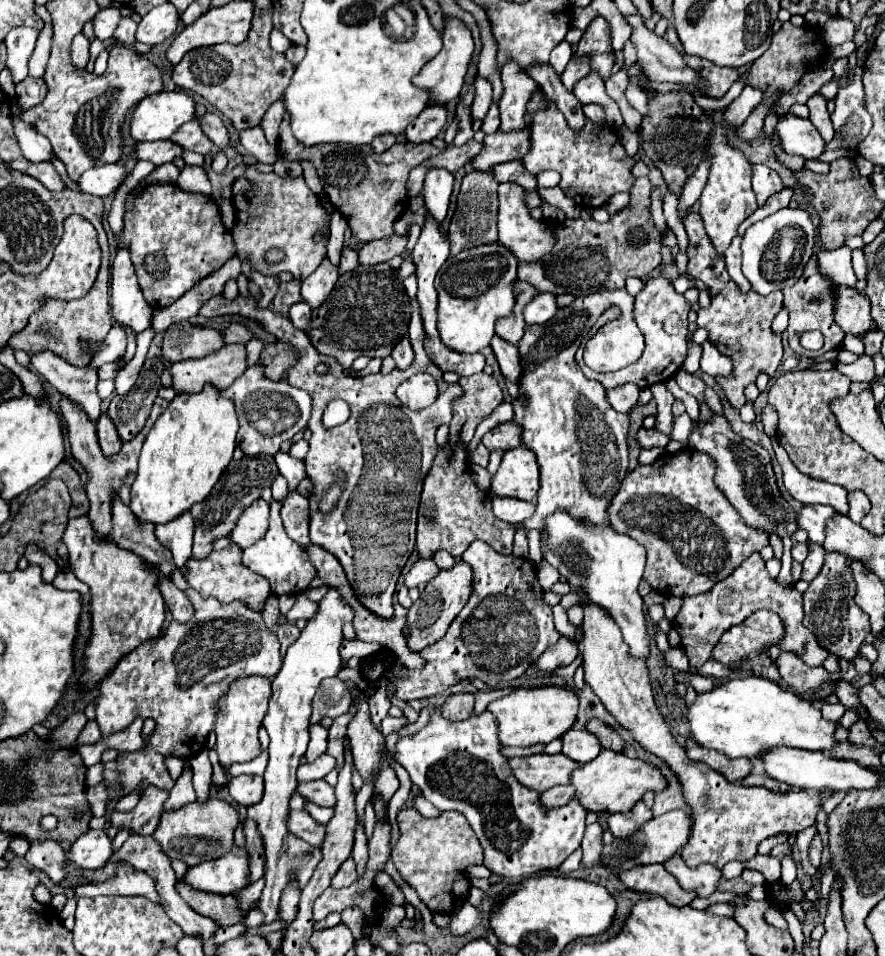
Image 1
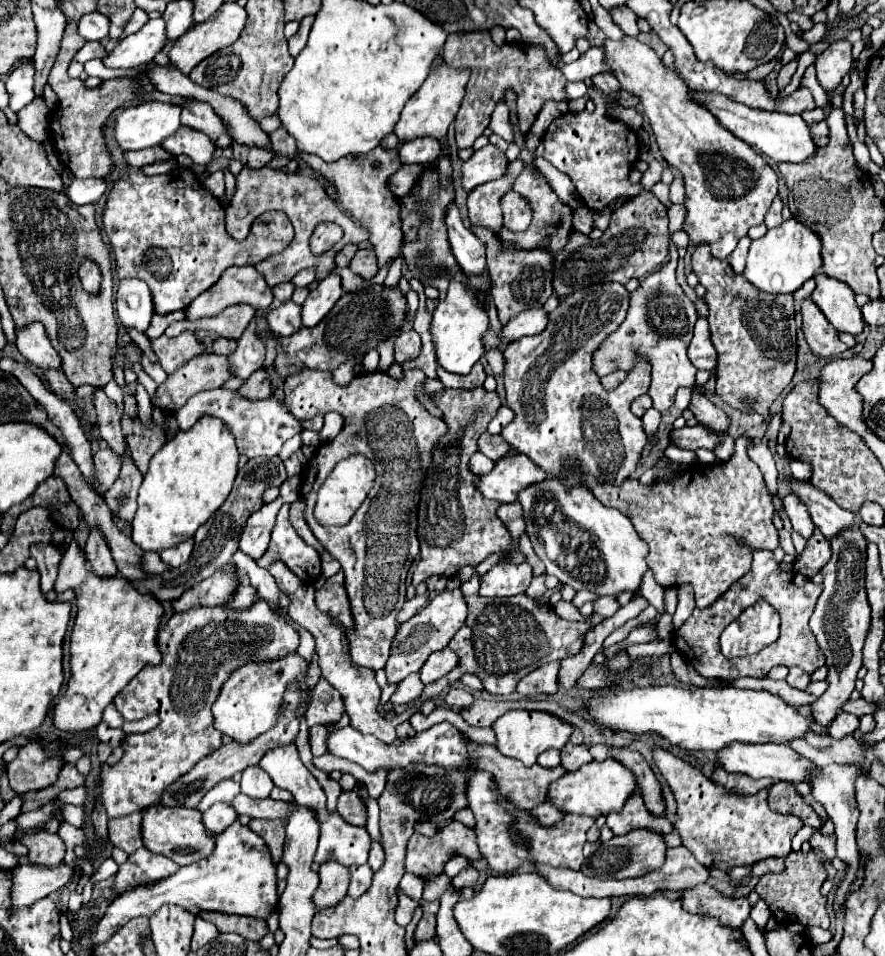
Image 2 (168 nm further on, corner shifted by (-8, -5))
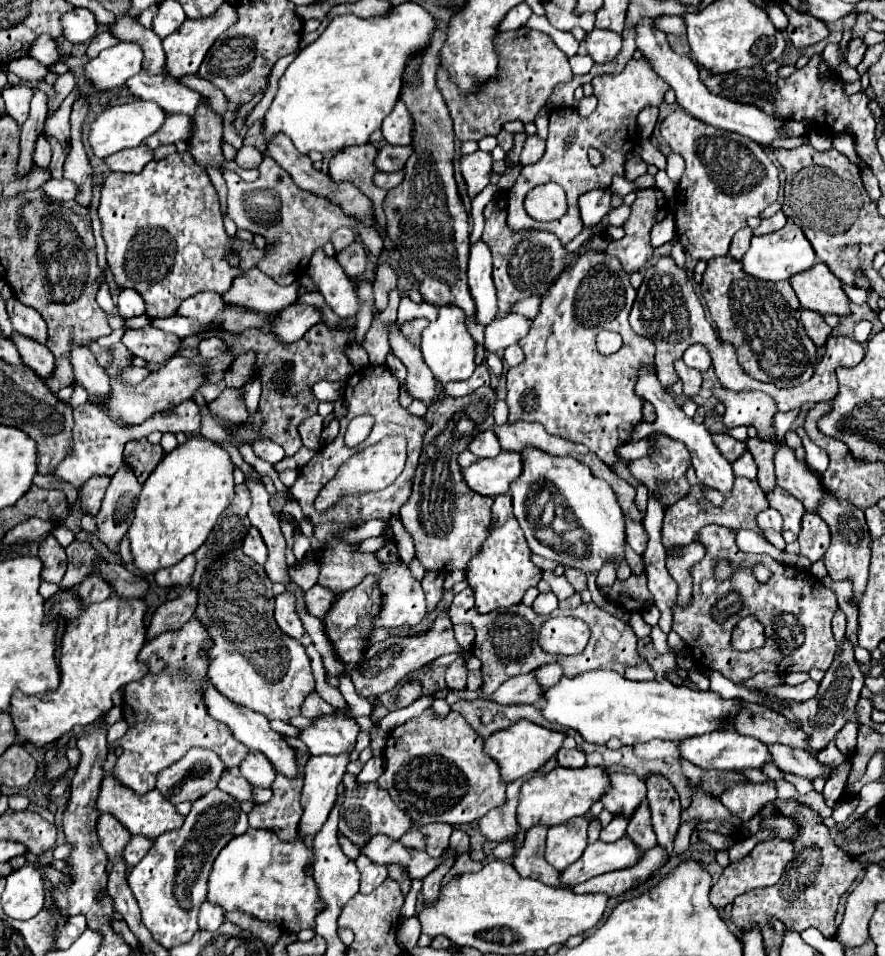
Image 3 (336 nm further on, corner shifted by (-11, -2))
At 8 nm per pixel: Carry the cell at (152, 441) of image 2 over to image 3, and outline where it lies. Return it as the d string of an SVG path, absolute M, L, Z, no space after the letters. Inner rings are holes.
M145 442L143 446L135 446L133 452L125 452L123 464L131 466L137 480L143 484L149 478L149 474L155 470L155 466L161 462L163 454L165 452L163 452L161 446L153 446L149 442Z

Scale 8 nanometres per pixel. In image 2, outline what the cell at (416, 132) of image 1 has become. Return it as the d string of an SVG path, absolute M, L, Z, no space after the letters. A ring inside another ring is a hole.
M420 137L414 141L406 141L398 147L400 159L404 163L426 163L426 161L436 161L440 155L440 141L432 137Z

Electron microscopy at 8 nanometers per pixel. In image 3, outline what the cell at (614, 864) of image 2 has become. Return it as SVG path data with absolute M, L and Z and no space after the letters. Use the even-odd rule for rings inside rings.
M627 836L611 844L597 840L595 844L587 846L579 862L573 862L567 870L561 872L561 882L573 888L603 872L613 872L613 870L633 866L635 862L639 862L639 858L641 854L637 852L635 844Z

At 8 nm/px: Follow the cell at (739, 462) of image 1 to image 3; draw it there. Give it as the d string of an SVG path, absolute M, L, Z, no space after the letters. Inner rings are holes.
M681 358L675 360L675 370L677 370L679 378L683 380L683 392L689 398L695 398L699 394L699 388L701 388L701 372L689 368Z

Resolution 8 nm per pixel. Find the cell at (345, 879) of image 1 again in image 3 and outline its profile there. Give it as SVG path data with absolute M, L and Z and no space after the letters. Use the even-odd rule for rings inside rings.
M363 854L357 858L357 868L361 872L361 892L367 894L371 890L375 890L377 886L383 884L383 880L389 876L387 874L387 866L379 866L379 864L373 864L369 858L365 858Z

